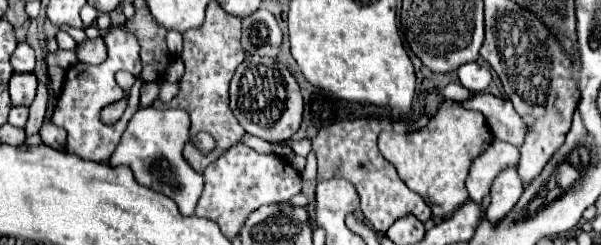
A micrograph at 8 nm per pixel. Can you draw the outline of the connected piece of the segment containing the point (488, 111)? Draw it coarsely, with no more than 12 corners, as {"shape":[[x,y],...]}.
{"shape":[[476,94],[480,110],[498,140],[524,142],[526,128],[510,100]]}

